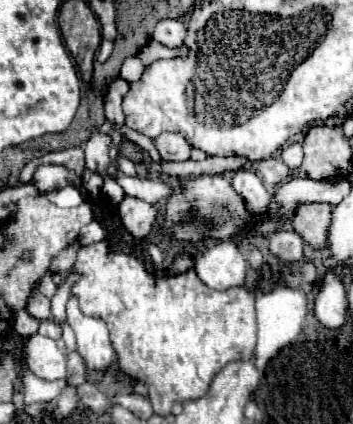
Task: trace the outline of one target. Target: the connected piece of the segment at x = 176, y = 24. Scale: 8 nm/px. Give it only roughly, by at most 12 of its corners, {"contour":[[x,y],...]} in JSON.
{"contour":[[162,19],[152,39],[166,47],[184,43],[186,25]]}

